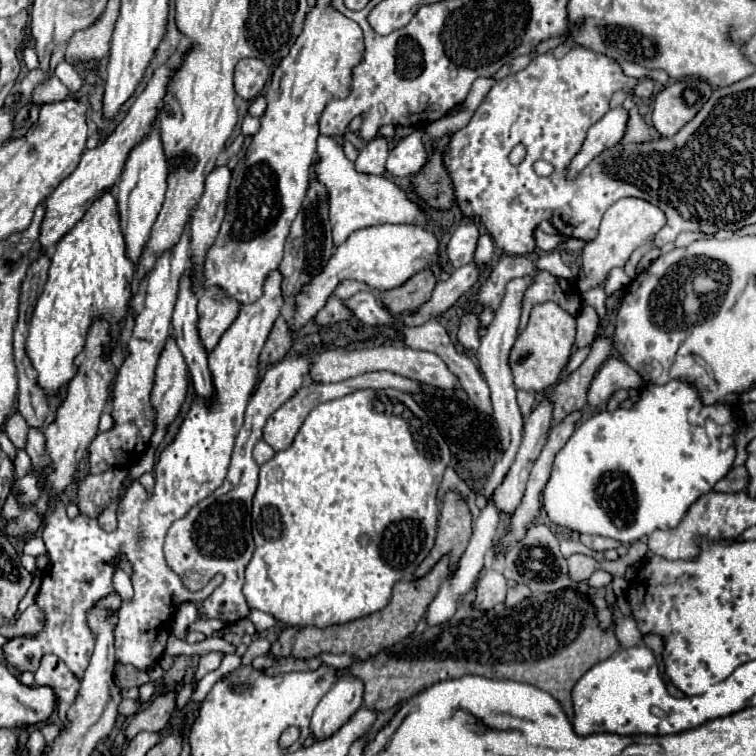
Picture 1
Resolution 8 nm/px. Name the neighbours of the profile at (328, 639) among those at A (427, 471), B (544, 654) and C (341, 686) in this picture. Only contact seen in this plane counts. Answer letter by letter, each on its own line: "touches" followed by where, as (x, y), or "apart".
A: touches (354, 619)
B: touches (386, 647)
C: apart

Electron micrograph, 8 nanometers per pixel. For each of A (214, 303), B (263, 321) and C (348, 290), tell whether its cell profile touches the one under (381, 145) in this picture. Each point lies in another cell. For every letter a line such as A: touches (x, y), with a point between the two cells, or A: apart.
A: apart
B: apart
C: apart

